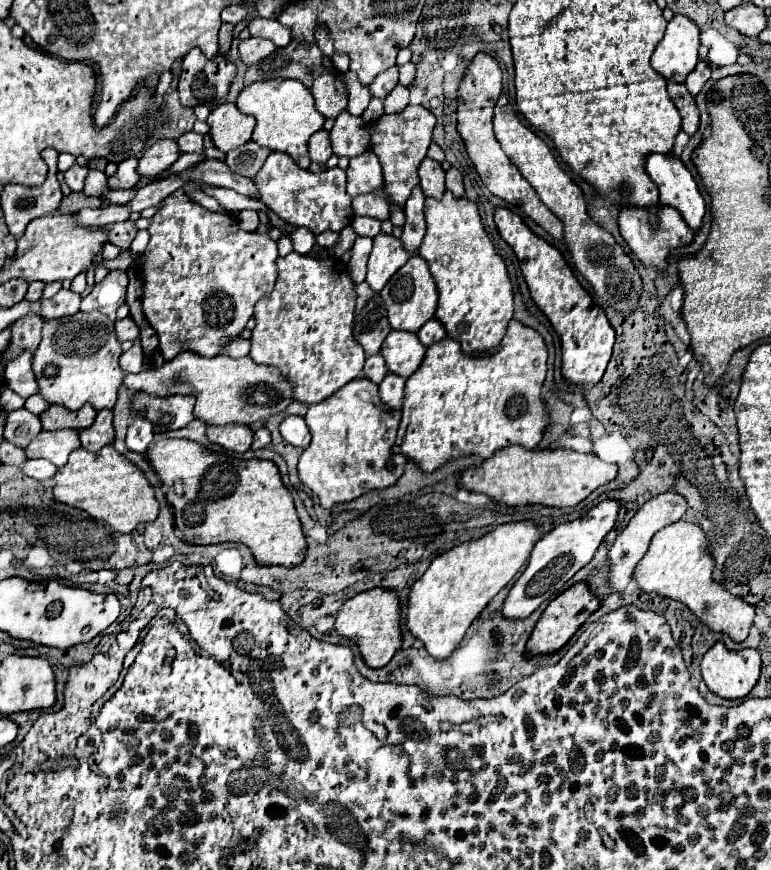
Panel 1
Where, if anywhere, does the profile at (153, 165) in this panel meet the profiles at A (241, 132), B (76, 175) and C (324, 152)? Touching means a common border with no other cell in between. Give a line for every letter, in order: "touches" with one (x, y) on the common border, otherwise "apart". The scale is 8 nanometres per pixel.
A: apart
B: apart
C: apart

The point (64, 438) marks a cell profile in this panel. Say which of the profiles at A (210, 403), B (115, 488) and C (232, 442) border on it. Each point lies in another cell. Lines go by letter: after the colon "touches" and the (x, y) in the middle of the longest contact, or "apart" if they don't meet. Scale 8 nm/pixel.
A: apart
B: touches (68, 457)
C: apart

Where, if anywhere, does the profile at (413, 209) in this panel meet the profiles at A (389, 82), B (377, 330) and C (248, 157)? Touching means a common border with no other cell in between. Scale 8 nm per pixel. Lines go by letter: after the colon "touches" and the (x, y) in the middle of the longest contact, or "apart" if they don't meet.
A: apart
B: apart
C: apart

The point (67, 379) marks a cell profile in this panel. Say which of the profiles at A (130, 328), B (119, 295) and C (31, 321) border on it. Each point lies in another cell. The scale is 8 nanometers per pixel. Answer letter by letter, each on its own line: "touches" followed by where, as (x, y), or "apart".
A: touches (115, 334)
B: touches (90, 311)
C: touches (40, 336)

